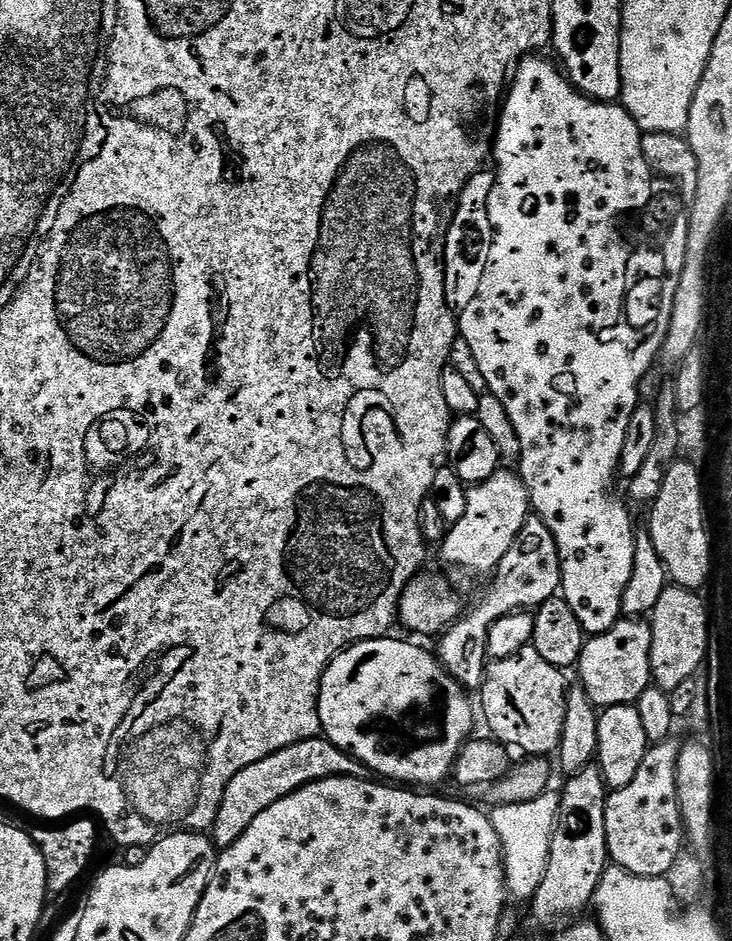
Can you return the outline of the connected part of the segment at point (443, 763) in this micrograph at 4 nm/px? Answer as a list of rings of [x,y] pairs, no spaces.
[[[392,638],[361,640],[339,652],[329,662],[320,683],[320,727],[334,746],[361,760],[369,773],[385,781],[399,782],[404,786],[440,784],[453,775],[460,750],[473,735],[473,701],[472,704],[468,701],[469,693],[440,665],[433,653],[431,656],[426,649],[407,644],[404,640],[388,639]]]

